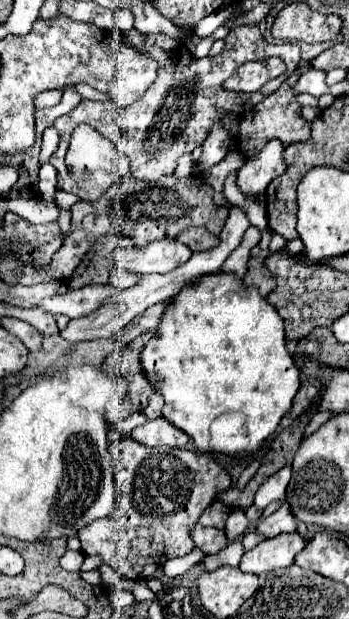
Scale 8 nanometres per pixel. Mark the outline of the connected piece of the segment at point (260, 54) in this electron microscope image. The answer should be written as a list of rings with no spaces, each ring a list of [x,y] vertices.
[[[237,27],[225,37],[225,49],[217,57],[203,57],[195,59],[189,55],[189,51],[183,51],[183,43],[175,43],[171,37],[165,35],[145,35],[145,49],[151,53],[151,57],[159,63],[159,77],[157,81],[147,89],[147,93],[135,101],[129,107],[113,107],[113,103],[99,103],[83,99],[79,107],[61,119],[55,121],[57,131],[61,133],[59,149],[51,155],[51,163],[59,171],[57,187],[67,193],[79,195],[83,201],[91,201],[89,191],[79,187],[79,183],[69,177],[69,171],[65,167],[65,153],[69,147],[69,137],[73,129],[79,123],[91,125],[95,131],[105,135],[115,143],[115,147],[125,153],[131,159],[131,175],[137,181],[155,181],[165,175],[173,175],[177,161],[181,155],[191,153],[195,147],[203,143],[207,137],[211,123],[215,119],[221,119],[221,111],[237,111],[241,109],[241,103],[237,99],[246,101],[249,94],[225,91],[223,83],[247,61],[261,61],[267,57],[281,57],[285,59],[287,70],[284,75],[267,83],[270,93],[278,89],[287,76],[297,69],[299,57],[299,45],[293,43],[279,43],[271,45],[263,39],[259,27]]]

